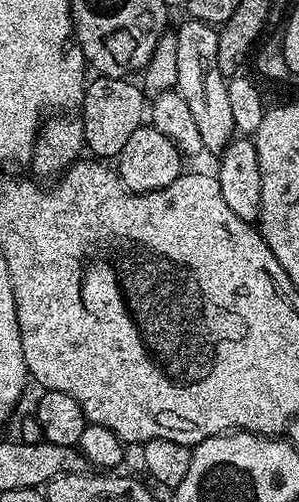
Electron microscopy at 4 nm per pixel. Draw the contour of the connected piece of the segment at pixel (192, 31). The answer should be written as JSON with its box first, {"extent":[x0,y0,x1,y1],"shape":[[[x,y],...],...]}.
{"extent":[177,18,236,153],"shape":[[[190,18],[177,28],[177,91],[185,98],[193,119],[197,122],[197,131],[201,133],[201,142],[209,153],[222,153],[229,141],[236,135],[233,113],[229,106],[227,80],[217,66],[218,31],[205,22]]]}

